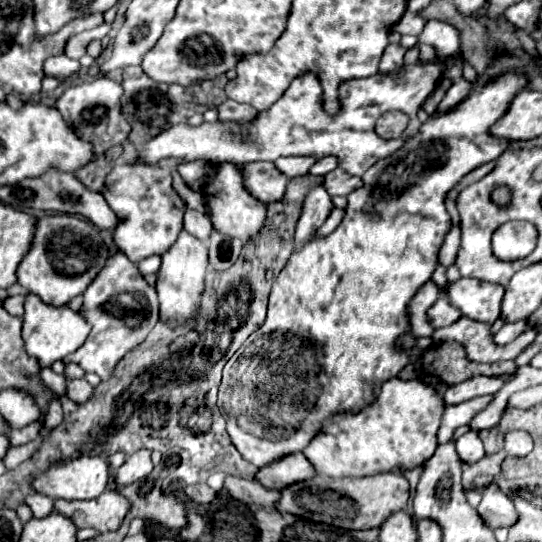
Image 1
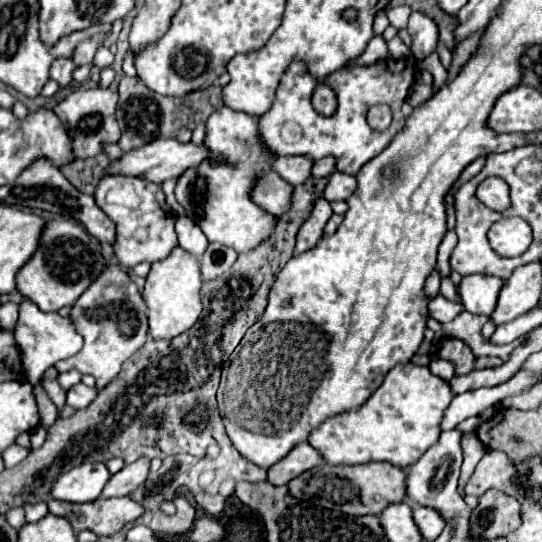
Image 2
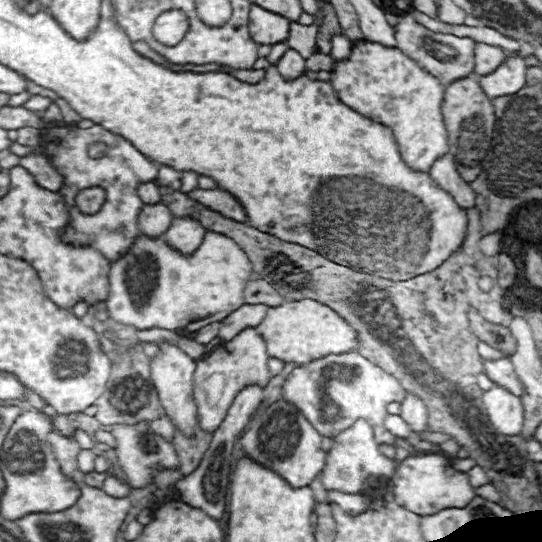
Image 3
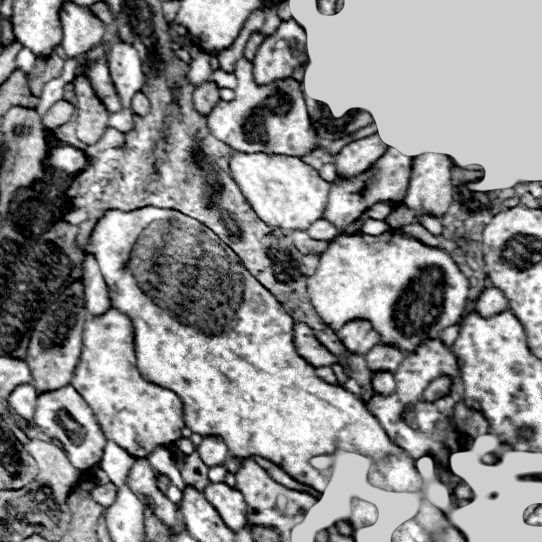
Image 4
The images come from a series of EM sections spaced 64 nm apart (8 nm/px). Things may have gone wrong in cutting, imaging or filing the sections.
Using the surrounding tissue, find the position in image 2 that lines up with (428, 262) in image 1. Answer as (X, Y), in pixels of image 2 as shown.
(427, 257)

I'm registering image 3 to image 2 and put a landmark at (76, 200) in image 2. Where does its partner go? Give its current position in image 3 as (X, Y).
(218, 444)

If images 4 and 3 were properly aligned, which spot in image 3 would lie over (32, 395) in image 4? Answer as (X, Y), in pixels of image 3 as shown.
(476, 62)

